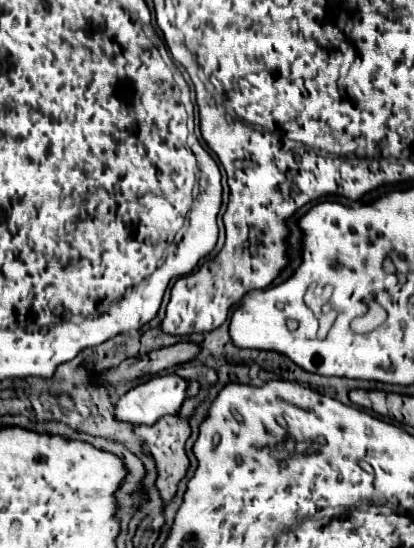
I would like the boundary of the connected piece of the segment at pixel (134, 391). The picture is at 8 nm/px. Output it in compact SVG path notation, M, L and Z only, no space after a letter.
M176 373L156 375L134 385L116 403L116 417L136 425L154 425L168 413L178 413L188 391L188 381Z

